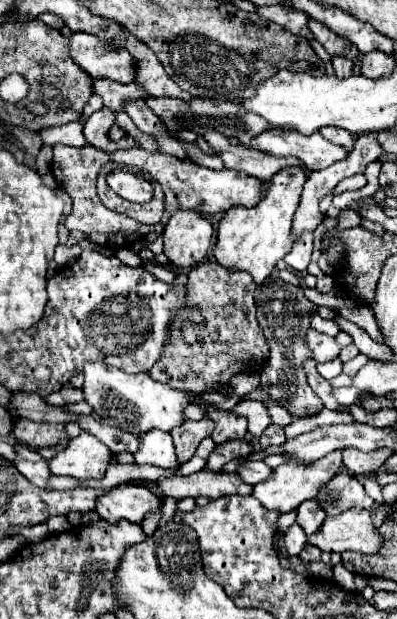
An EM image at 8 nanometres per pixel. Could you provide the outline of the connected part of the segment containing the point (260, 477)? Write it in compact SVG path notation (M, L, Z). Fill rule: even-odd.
M247 461L237 469L237 475L241 475L241 479L245 479L245 483L249 485L257 485L265 479L269 479L273 473L273 469L269 465L265 465L263 461Z

